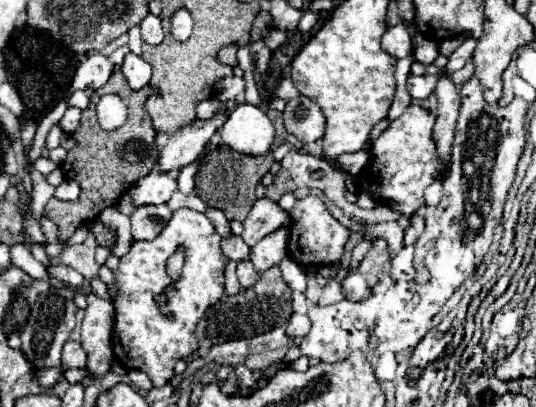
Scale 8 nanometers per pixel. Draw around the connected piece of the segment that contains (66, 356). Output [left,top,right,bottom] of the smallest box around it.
[62,340,86,370]

